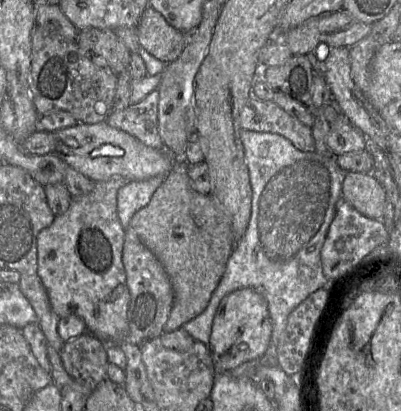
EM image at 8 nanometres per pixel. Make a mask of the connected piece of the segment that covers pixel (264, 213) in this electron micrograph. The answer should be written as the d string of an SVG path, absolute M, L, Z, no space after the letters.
M241 129L240 139L252 188L250 221L243 237L236 242L207 307L181 327L195 341L208 344L222 299L241 288L258 291L267 302L272 323L271 341L259 359L247 361L231 370L235 377L251 375L259 366L277 366L278 341L289 314L310 294L329 284L321 264L321 249L335 217L336 204L342 197L345 173L338 165L337 157L301 151L276 133Z

